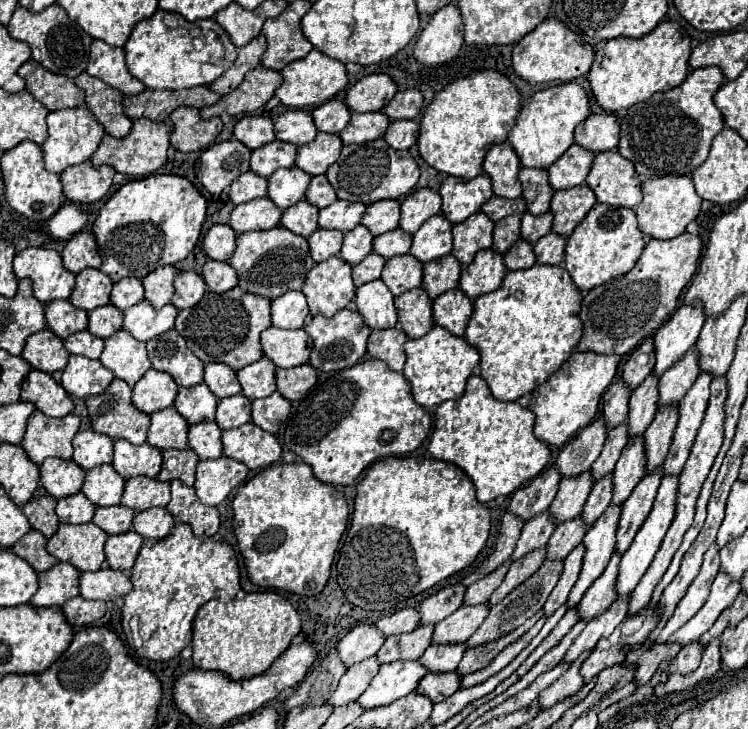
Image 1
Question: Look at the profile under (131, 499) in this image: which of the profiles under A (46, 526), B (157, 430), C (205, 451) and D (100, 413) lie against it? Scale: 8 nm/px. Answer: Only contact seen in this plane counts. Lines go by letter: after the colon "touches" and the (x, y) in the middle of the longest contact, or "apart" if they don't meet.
A: apart
B: apart
C: apart
D: apart

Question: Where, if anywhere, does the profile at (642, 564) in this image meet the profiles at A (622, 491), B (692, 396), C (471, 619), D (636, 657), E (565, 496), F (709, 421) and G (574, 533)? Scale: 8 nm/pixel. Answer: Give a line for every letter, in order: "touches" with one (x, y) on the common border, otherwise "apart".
A: apart
B: touches (671, 475)
C: apart
D: apart
E: apart
F: touches (662, 540)
G: apart

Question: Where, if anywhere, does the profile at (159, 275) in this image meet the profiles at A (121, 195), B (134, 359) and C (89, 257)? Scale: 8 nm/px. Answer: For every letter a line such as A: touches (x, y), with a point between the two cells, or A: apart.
A: touches (158, 267)
B: apart
C: apart

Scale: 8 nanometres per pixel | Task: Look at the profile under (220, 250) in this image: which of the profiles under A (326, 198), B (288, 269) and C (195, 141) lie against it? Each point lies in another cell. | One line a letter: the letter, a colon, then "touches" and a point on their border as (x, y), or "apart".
A: apart
B: touches (235, 248)
C: apart

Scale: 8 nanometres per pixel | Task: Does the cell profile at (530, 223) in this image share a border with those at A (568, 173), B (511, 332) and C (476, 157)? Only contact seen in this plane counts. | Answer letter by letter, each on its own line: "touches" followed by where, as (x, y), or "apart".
A: apart
B: apart
C: apart

